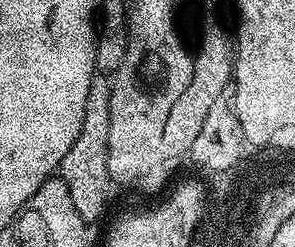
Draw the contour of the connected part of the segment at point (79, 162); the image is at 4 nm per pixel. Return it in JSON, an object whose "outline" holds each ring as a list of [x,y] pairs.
{"outline":[[[96,76],[88,88],[88,104],[84,108],[84,124],[72,148],[68,148],[60,167],[60,176],[72,192],[72,204],[87,224],[102,218],[111,202],[107,199],[108,128],[112,128],[112,82],[109,77]]]}

